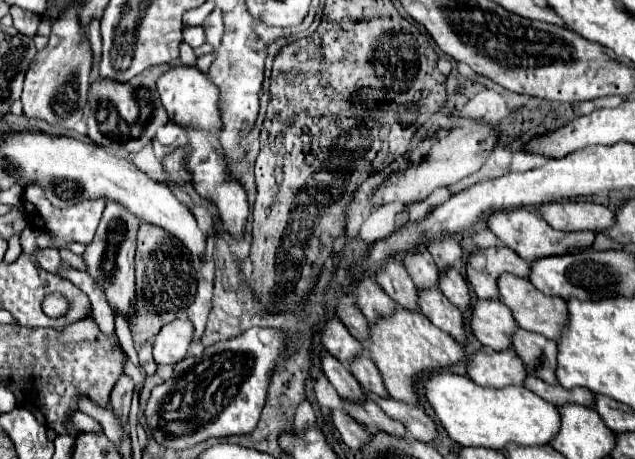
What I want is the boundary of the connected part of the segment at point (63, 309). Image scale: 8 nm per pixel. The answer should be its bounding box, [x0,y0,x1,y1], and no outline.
[41,293,69,319]

